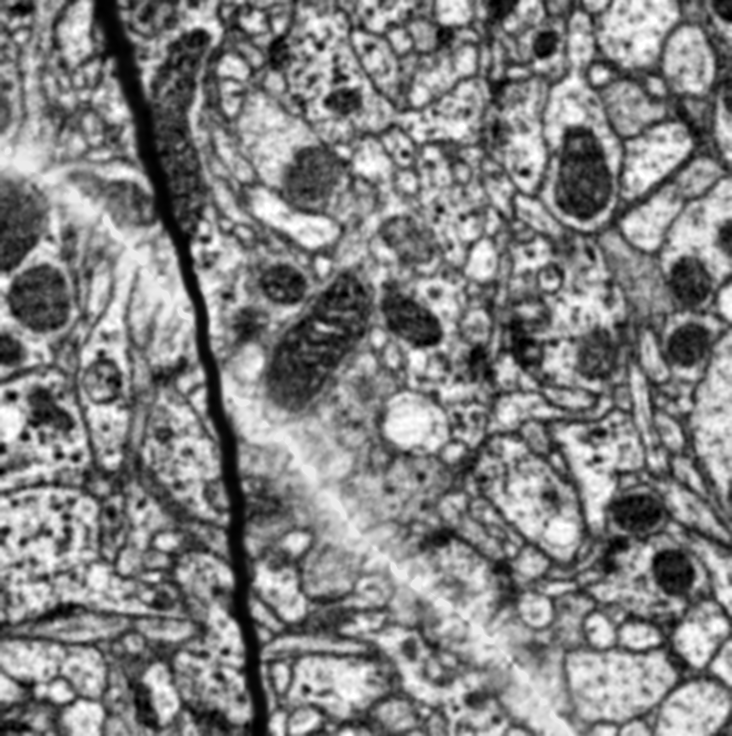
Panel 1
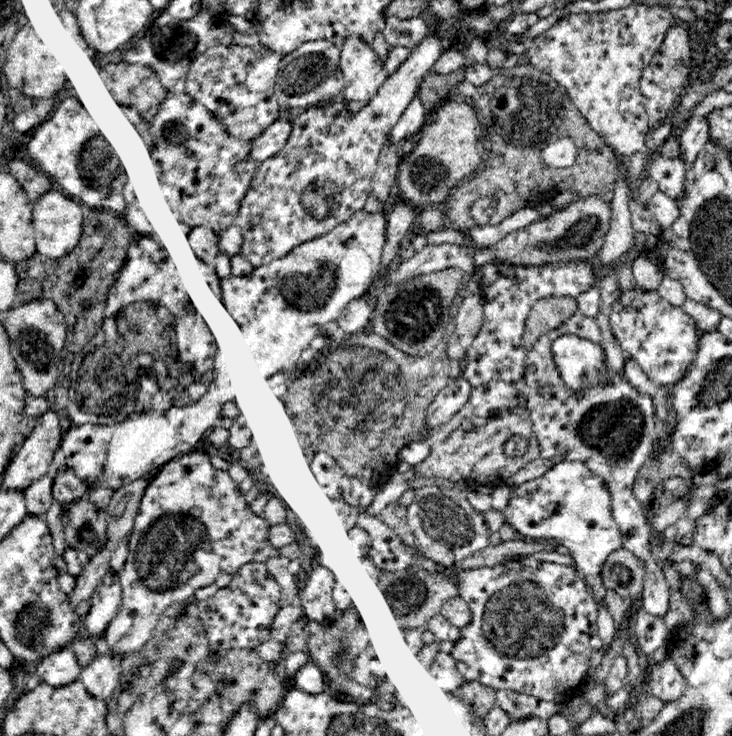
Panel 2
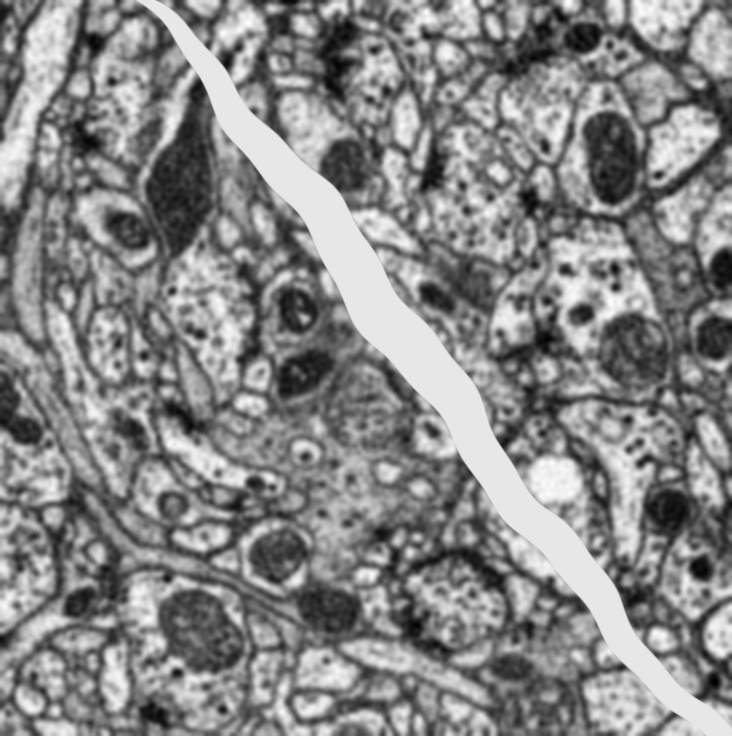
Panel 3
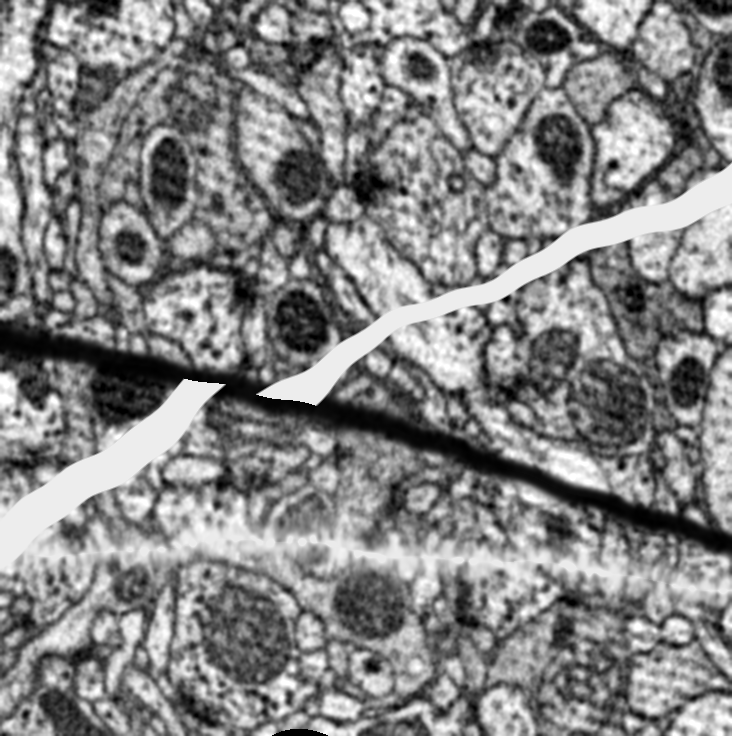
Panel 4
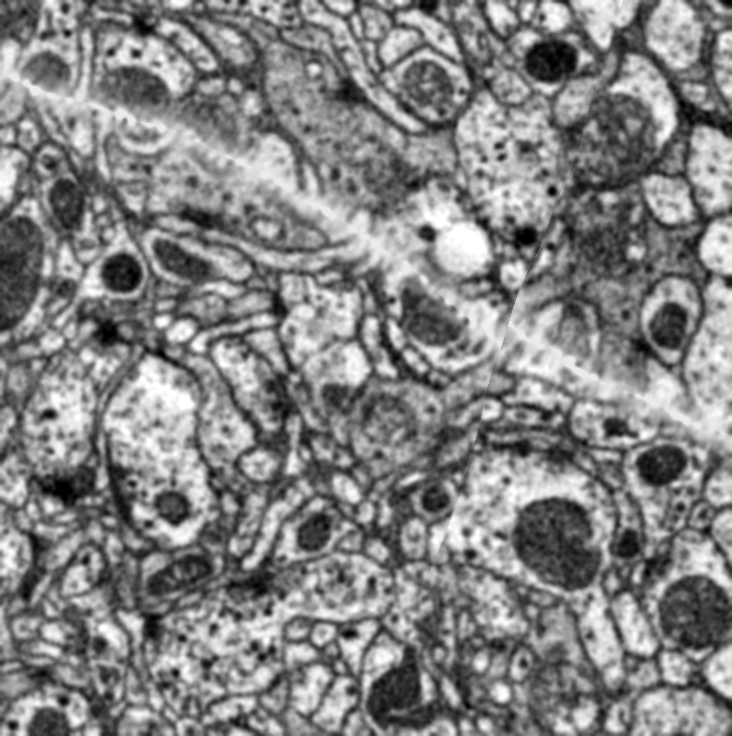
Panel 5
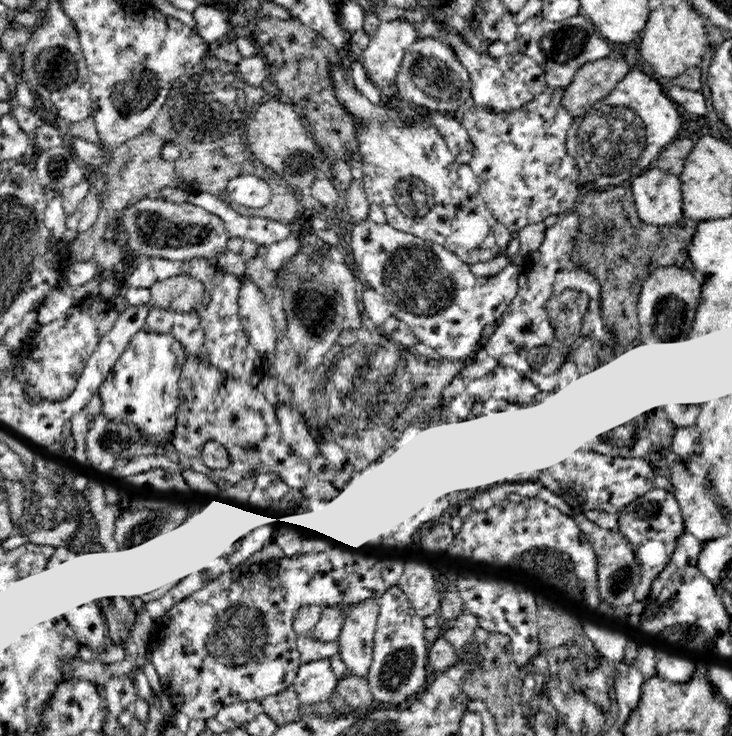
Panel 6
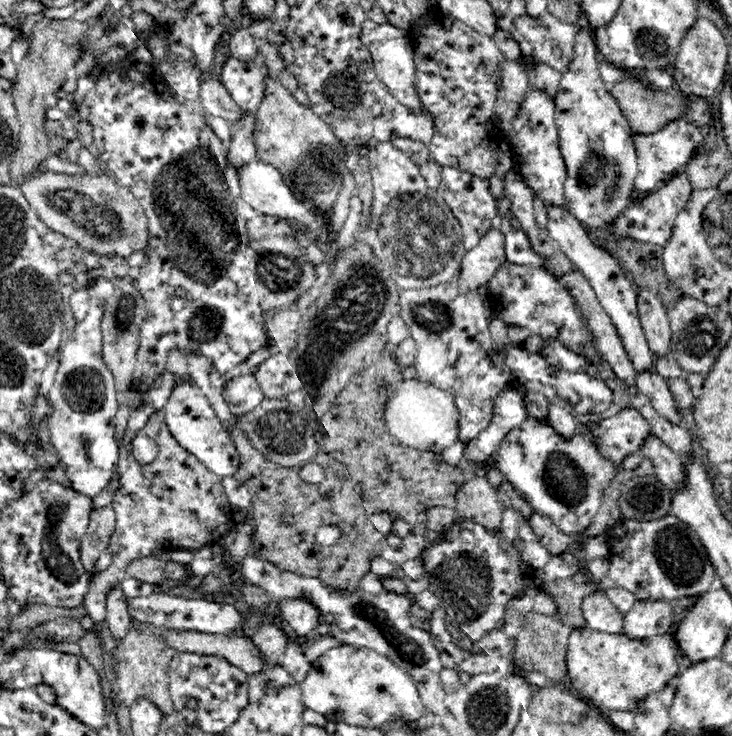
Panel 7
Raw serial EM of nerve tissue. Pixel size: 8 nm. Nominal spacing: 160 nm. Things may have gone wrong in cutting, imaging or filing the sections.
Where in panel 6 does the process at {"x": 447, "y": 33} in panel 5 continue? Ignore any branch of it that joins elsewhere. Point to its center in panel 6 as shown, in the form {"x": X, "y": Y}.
{"x": 512, "y": 81}

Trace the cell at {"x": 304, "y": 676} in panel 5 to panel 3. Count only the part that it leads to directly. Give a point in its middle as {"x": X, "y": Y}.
{"x": 310, "y": 706}

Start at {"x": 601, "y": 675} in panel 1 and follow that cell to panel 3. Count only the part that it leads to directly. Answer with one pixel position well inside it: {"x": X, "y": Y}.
{"x": 629, "y": 703}

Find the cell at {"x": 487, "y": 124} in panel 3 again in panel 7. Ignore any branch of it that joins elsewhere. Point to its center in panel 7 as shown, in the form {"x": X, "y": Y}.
{"x": 332, "y": 65}

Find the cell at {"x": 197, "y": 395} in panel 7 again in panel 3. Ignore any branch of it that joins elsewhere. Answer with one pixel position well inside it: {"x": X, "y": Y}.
{"x": 182, "y": 439}

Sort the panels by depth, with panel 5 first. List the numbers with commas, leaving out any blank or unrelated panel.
5, 6, 2, 4, 3, 1, 7

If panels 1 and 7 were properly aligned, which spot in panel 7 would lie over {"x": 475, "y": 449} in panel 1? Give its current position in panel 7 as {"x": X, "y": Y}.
{"x": 487, "y": 439}

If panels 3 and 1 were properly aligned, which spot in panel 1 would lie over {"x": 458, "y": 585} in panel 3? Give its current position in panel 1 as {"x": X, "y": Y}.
{"x": 451, "y": 571}

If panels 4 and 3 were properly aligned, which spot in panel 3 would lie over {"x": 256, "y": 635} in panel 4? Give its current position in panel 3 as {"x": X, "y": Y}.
{"x": 216, "y": 634}

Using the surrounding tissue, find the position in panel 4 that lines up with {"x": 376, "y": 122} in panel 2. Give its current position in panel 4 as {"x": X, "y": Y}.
{"x": 345, "y": 119}

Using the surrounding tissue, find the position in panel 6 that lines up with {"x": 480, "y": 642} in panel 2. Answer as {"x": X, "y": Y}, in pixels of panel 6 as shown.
{"x": 277, "y": 658}

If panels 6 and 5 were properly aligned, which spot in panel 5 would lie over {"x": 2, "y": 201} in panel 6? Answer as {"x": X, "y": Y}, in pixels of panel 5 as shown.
{"x": 16, "y": 217}

